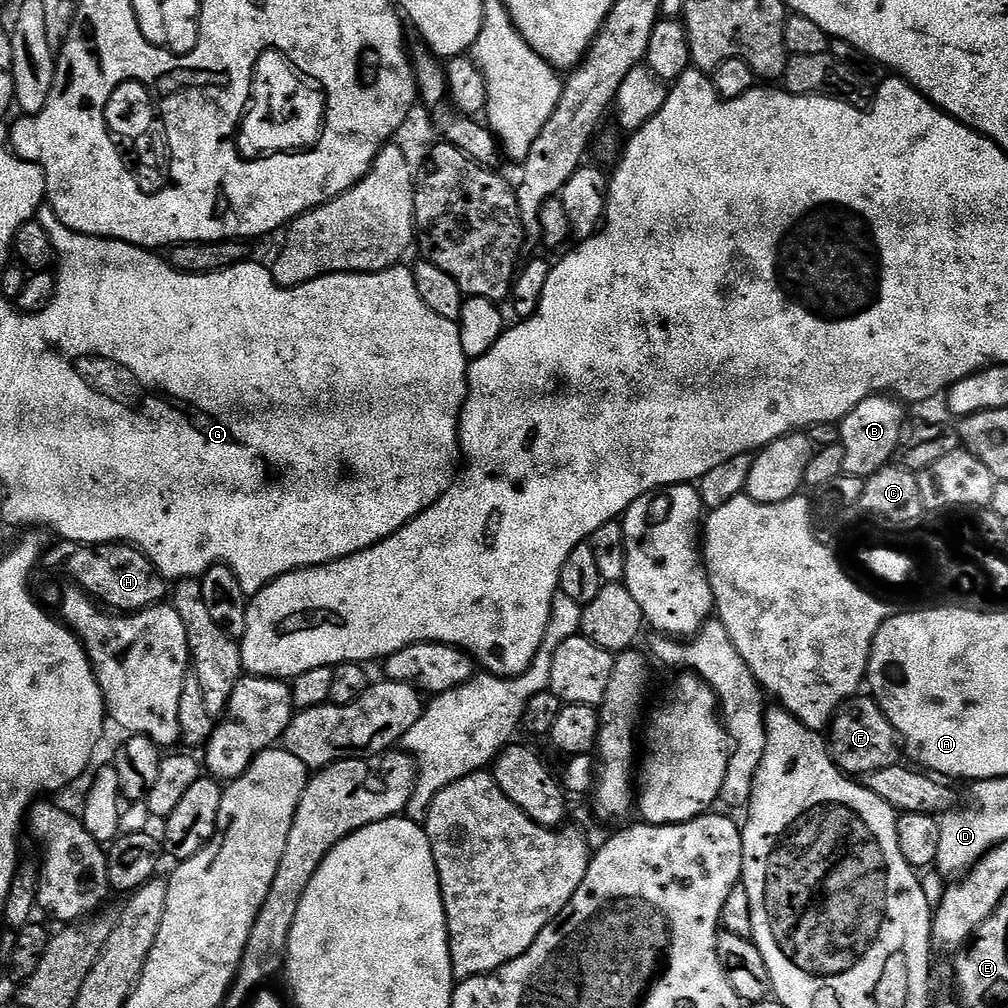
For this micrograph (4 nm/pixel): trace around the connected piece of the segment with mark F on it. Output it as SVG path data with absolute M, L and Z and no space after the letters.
M857 695L841 706L840 711L836 713L831 722L831 732L832 759L835 760L837 768L849 777L867 778L870 773L886 770L901 759L902 748L898 743L896 729L886 718L884 711L876 705L876 701L867 695Z

